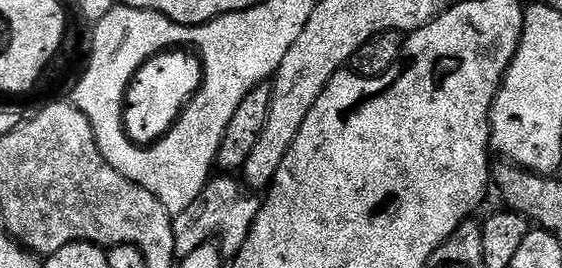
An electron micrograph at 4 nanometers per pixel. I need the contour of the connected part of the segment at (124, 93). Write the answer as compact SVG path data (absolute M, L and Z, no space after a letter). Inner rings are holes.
M180 38L180 42L168 42L168 46L160 46L160 50L152 50L132 74L128 74L128 82L124 82L124 90L120 90L120 106L116 106L116 122L120 122L120 134L124 134L124 142L132 146L132 150L140 150L140 154L152 154L156 146L164 146L172 134L176 134L176 126L188 118L188 110L196 106L196 98L204 94L204 86L208 86L208 58L204 58L204 48L200 43L191 42L190 38Z

